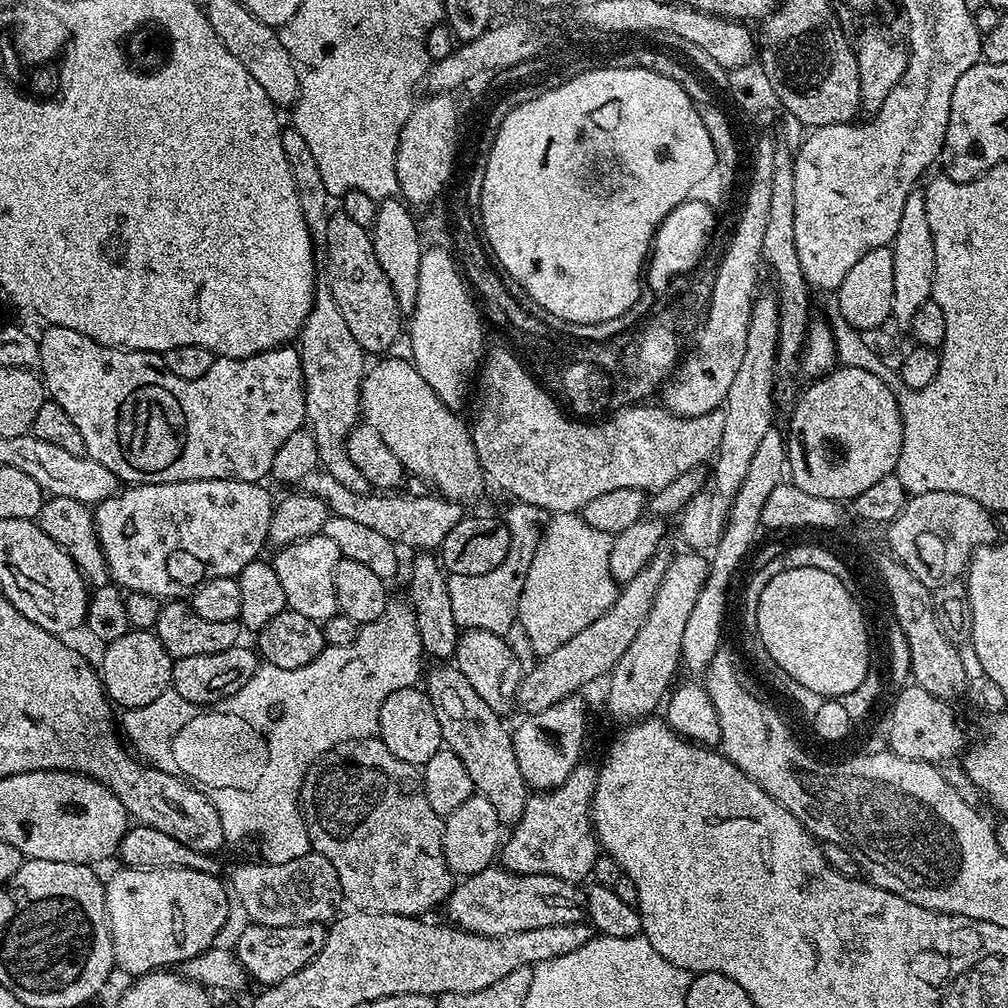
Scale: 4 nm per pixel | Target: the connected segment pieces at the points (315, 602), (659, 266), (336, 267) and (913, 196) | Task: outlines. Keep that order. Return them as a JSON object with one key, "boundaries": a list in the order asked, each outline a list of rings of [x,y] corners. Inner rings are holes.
{"boundaries":[[[[323,534],[311,536],[286,545],[275,555],[271,563],[282,582],[288,607],[298,614],[306,614],[306,618],[321,622],[339,613],[338,594],[334,592],[334,570],[338,570],[342,557],[335,542],[330,542],[330,538]]],[[[686,199],[666,216],[652,241],[644,272],[644,282],[649,291],[656,294],[664,293],[671,287],[674,279],[691,270],[701,260],[716,227],[714,214],[715,209],[704,202]]],[[[333,211],[326,222],[326,246],[323,251],[328,255],[326,279],[334,294],[334,302],[338,302],[338,310],[342,310],[342,318],[346,318],[346,326],[350,326],[350,334],[354,334],[358,346],[362,346],[365,353],[386,350],[388,352],[402,334],[402,313],[398,306],[398,298],[394,298],[394,290],[390,290],[390,282],[382,271],[382,266],[378,266],[378,254],[374,254],[369,229],[358,226],[358,222],[353,222],[344,211]]],[[[913,190],[902,206],[902,220],[898,222],[898,234],[891,242],[894,258],[894,298],[891,319],[897,325],[907,326],[922,302],[932,299],[934,282],[934,238],[930,234],[930,218],[926,218],[923,191]]]]}

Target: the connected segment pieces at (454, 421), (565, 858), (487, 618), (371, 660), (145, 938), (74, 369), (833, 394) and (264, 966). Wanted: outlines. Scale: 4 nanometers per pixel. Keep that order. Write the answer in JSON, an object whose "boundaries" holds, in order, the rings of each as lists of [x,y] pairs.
{"boundaries":[[[[390,358],[374,365],[373,368],[371,365],[360,387],[360,407],[363,423],[382,434],[382,442],[386,442],[390,450],[394,450],[405,473],[420,476],[445,500],[465,502],[464,500],[474,499],[483,490],[486,477],[474,450],[469,425],[465,421],[463,424],[456,417],[457,413],[439,400],[438,394],[426,384],[413,363],[407,359]]],[[[581,766],[573,770],[562,786],[529,795],[522,818],[511,829],[512,837],[503,841],[503,867],[523,876],[542,874],[573,882],[589,879],[598,855],[598,841],[592,831],[592,795],[595,789],[596,772]]],[[[512,502],[508,513],[502,516],[505,527],[509,530],[509,553],[500,566],[480,577],[463,577],[460,585],[455,585],[454,600],[456,606],[456,622],[465,629],[481,628],[487,632],[508,634],[512,624],[517,623],[520,595],[526,586],[526,578],[530,574],[530,562],[534,562],[534,550],[538,550],[538,542],[542,531],[541,509],[533,504]]],[[[396,598],[389,599],[382,618],[378,618],[369,624],[359,625],[354,642],[350,642],[350,646],[334,646],[329,644],[324,647],[322,654],[318,654],[318,658],[314,658],[314,662],[310,662],[298,670],[282,670],[273,664],[261,663],[257,667],[254,678],[250,678],[250,682],[246,682],[246,686],[242,686],[242,690],[238,690],[238,694],[234,694],[223,706],[201,706],[194,702],[186,702],[186,698],[182,698],[182,694],[169,690],[163,692],[154,702],[150,702],[150,706],[129,708],[123,713],[123,735],[127,739],[128,736],[132,739],[133,745],[131,744],[131,747],[151,767],[160,768],[163,772],[179,776],[180,779],[187,780],[188,783],[195,786],[199,792],[206,794],[206,798],[210,798],[210,802],[214,802],[214,806],[218,810],[218,818],[222,818],[222,828],[225,837],[260,836],[260,852],[264,855],[261,857],[267,863],[281,864],[282,862],[294,862],[298,858],[308,855],[312,848],[308,831],[304,825],[304,813],[300,810],[300,787],[304,785],[304,778],[307,776],[309,768],[313,767],[321,759],[319,756],[323,752],[328,752],[331,748],[338,747],[339,744],[346,743],[345,745],[347,745],[349,742],[359,742],[375,737],[380,726],[380,711],[382,710],[383,703],[390,698],[390,694],[394,694],[398,690],[415,688],[421,683],[422,668],[420,672],[420,656],[422,657],[422,649],[420,647],[418,626],[416,625],[416,615],[412,612],[411,603],[405,602],[403,599],[401,600],[396,600]]],[[[124,866],[121,869],[121,872],[114,873],[106,880],[108,924],[112,928],[112,945],[119,971],[129,972],[129,977],[135,978],[172,966],[168,964],[182,966],[217,943],[216,935],[228,920],[228,896],[230,900],[229,889],[225,881],[223,884],[219,880],[219,875],[185,868],[142,870]]],[[[48,326],[43,329],[44,333],[39,333],[40,342],[40,367],[39,375],[44,381],[44,391],[54,402],[58,402],[58,406],[62,406],[62,410],[66,410],[66,414],[70,414],[74,426],[78,426],[78,430],[82,433],[82,438],[86,442],[86,453],[92,459],[102,462],[102,466],[106,466],[106,470],[110,470],[125,485],[135,486],[138,484],[173,484],[174,482],[182,482],[183,480],[241,480],[242,482],[250,482],[255,484],[263,481],[265,477],[271,473],[272,463],[274,462],[274,454],[278,454],[278,446],[282,446],[282,442],[286,442],[286,438],[290,438],[290,434],[294,434],[294,430],[305,427],[304,419],[304,375],[302,374],[302,362],[300,361],[299,351],[295,347],[285,346],[275,348],[269,352],[262,354],[254,354],[250,358],[226,358],[221,356],[214,362],[214,366],[210,366],[210,370],[206,370],[206,374],[202,378],[194,378],[187,380],[186,378],[177,378],[174,374],[170,374],[170,370],[166,370],[163,355],[154,352],[129,352],[126,348],[111,348],[110,346],[102,346],[98,342],[94,342],[94,338],[86,338],[86,334],[78,334],[78,330],[66,330],[66,326]]],[[[837,366],[828,375],[813,379],[809,384],[812,385],[797,398],[796,405],[792,408],[792,417],[788,420],[788,428],[786,427],[787,475],[790,477],[790,482],[794,487],[806,494],[814,494],[814,498],[851,502],[855,500],[858,494],[862,494],[862,490],[868,489],[869,486],[874,486],[874,482],[878,482],[878,478],[886,478],[895,473],[898,454],[902,450],[902,434],[904,433],[904,423],[900,417],[897,393],[894,394],[888,389],[888,384],[882,377],[875,376],[874,373],[867,372],[864,368],[843,368],[843,366]]],[[[249,923],[248,929],[240,936],[238,955],[245,973],[252,976],[260,986],[283,984],[286,978],[298,974],[298,970],[305,968],[322,950],[328,937],[325,925],[303,924],[302,926],[288,926],[275,928]]]]}

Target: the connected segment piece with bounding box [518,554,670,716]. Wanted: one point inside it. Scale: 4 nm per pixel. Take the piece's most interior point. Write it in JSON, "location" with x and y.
{"location":[592,653]}

